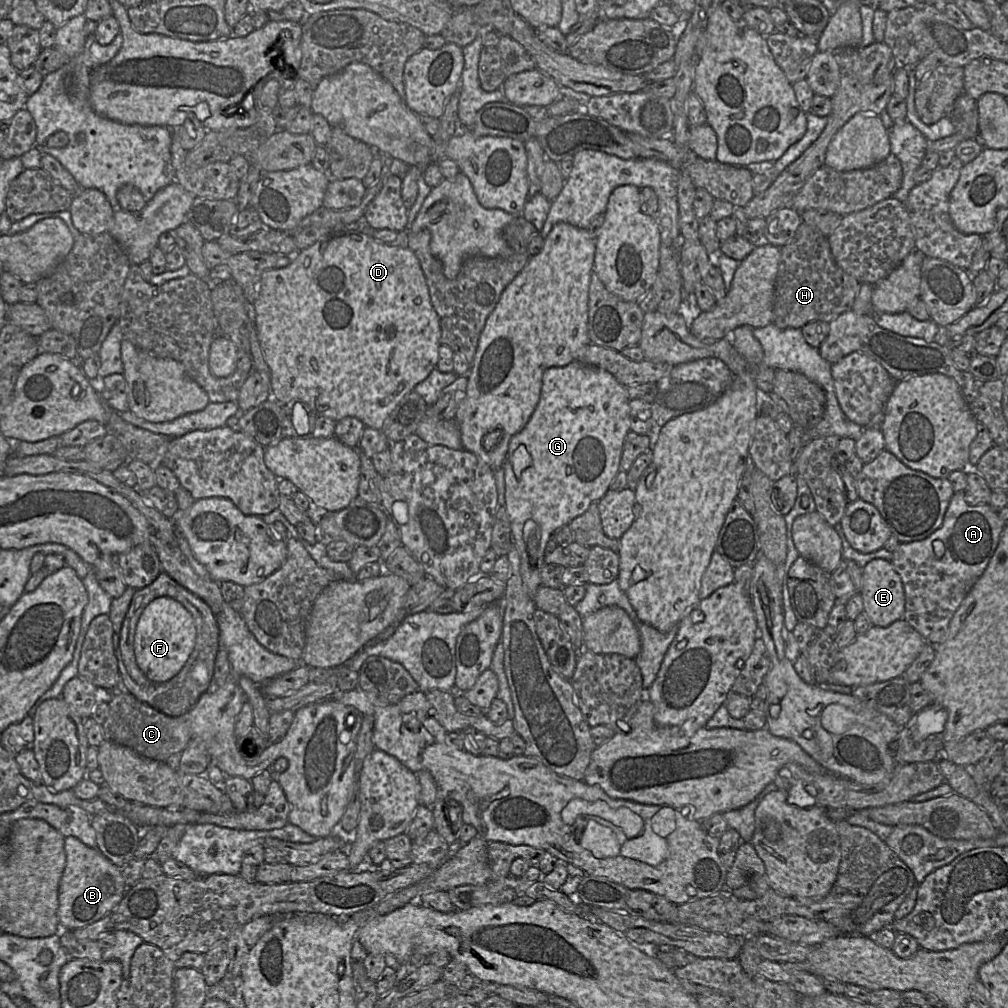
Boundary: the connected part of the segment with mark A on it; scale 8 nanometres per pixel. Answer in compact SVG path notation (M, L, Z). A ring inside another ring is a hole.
M965 492L954 493L944 521L939 529L923 540L899 543L892 552L892 565L901 577L905 592L905 612L903 619L908 622L923 638L932 645L939 645L947 636L950 621L962 601L977 580L984 573L1004 529L1002 521L989 504L970 505ZM941 540L945 547L942 557L934 554L933 542Z

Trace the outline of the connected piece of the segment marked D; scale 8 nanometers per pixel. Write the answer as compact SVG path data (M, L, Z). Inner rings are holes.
M352 228L331 229L312 246L293 255L291 263L286 267L265 270L261 277L259 295L253 306L254 325L271 373L273 399L279 404L298 400L306 403L317 416L328 417L334 421L355 417L366 427L381 430L404 396L430 375L439 360L439 347L442 345L440 318L431 303L426 278L418 258L408 247L386 244Z

